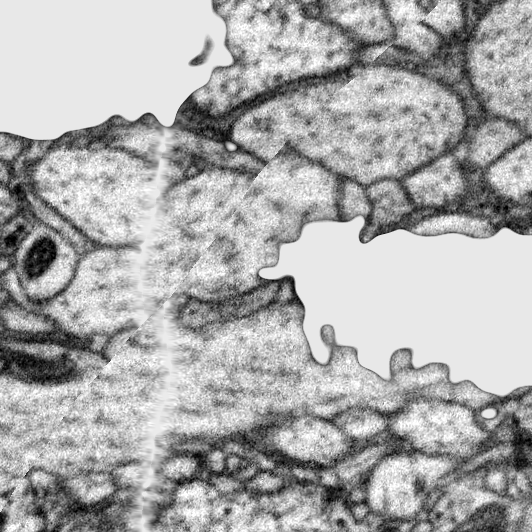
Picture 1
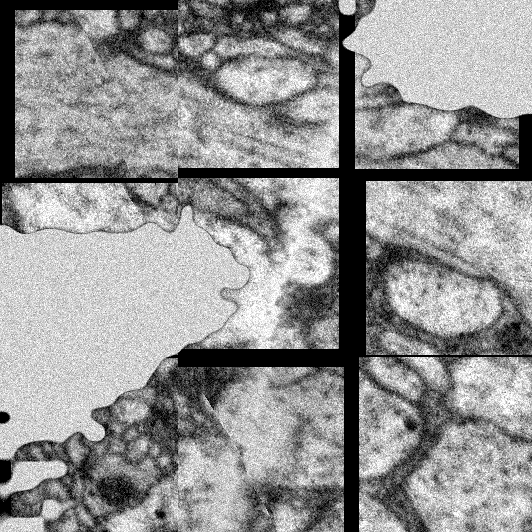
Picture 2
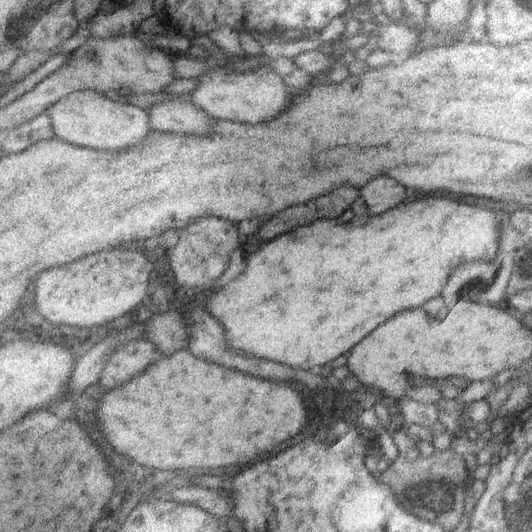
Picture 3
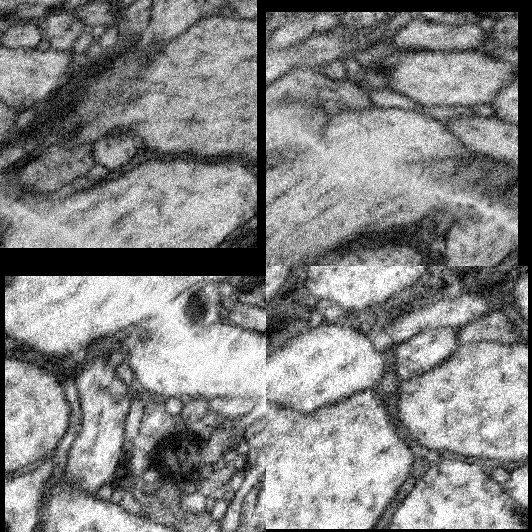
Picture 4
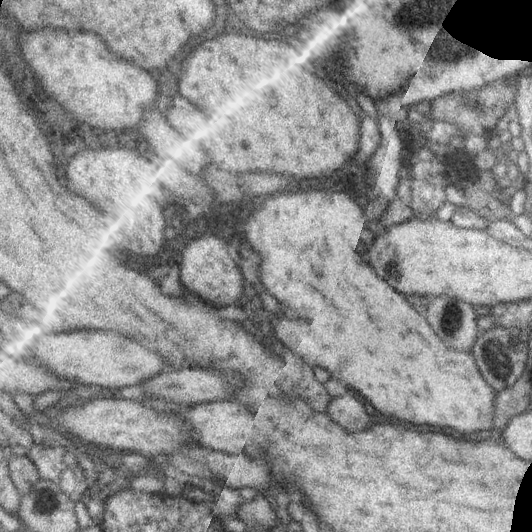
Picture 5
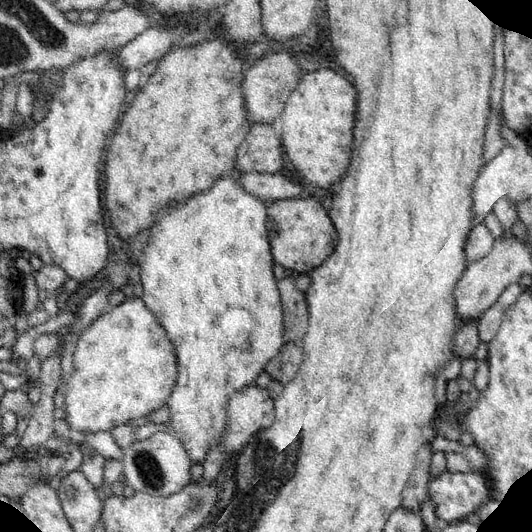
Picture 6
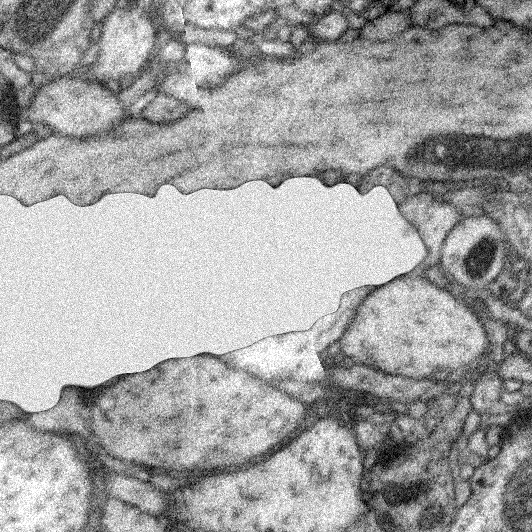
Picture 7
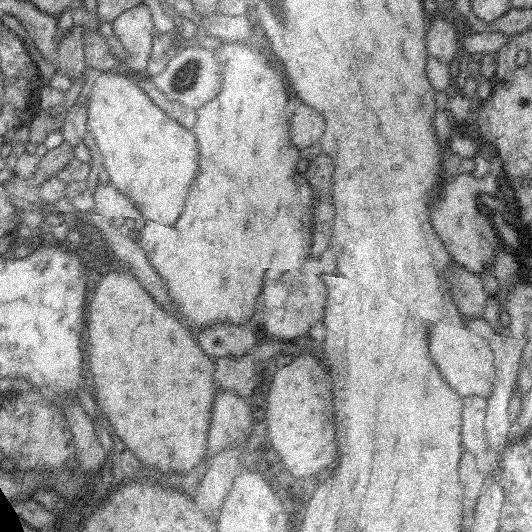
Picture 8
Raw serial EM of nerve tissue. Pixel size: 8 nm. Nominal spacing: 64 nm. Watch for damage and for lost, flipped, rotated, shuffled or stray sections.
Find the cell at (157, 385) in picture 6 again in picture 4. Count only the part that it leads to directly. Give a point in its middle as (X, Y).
(174, 361)

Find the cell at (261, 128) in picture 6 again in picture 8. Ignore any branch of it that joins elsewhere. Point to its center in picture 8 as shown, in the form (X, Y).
(237, 373)

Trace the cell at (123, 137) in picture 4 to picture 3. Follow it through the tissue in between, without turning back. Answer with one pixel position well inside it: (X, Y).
(382, 196)

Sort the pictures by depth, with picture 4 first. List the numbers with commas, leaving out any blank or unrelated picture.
4, 5, 2, 3, 8, 1, 7, 6

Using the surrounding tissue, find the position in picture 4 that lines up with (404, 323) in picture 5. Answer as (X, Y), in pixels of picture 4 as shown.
(155, 287)

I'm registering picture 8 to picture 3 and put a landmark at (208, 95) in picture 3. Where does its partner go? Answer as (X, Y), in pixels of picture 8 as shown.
(468, 246)

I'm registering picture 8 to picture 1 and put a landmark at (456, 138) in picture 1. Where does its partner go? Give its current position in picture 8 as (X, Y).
(198, 464)

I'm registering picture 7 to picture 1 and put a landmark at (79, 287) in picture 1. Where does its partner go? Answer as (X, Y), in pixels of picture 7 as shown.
(437, 235)

